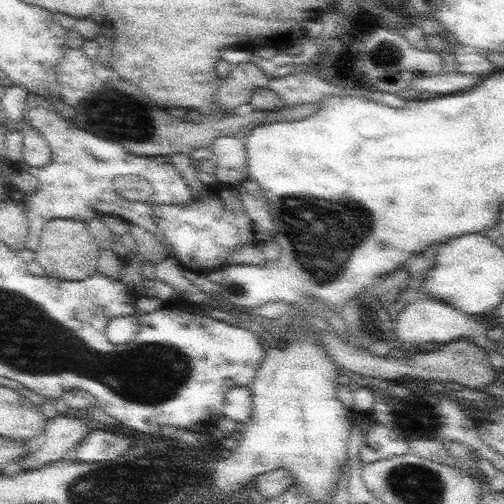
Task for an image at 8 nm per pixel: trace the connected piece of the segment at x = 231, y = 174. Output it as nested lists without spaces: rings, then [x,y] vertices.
[[[221,136],[209,148],[215,162],[215,178],[223,184],[241,184],[249,180],[245,140],[233,136]]]

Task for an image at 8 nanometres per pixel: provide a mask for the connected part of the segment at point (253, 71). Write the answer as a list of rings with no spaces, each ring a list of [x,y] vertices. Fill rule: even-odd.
[[[237,64],[231,68],[229,76],[219,80],[217,92],[215,92],[215,102],[221,110],[235,110],[241,104],[249,104],[251,96],[257,88],[265,88],[269,84],[271,76],[267,72],[253,64]]]

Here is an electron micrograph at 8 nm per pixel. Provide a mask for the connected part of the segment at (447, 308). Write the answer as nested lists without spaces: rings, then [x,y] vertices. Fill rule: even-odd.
[[[423,296],[411,304],[407,304],[399,318],[393,322],[395,326],[395,336],[397,340],[401,342],[403,348],[409,348],[409,346],[419,346],[419,344],[427,344],[427,342],[439,342],[439,344],[445,344],[449,340],[457,340],[457,338],[463,338],[463,336],[469,336],[479,348],[483,348],[485,352],[489,350],[497,350],[497,352],[503,352],[503,342],[493,342],[485,336],[485,324],[477,322],[475,316],[469,316],[465,312],[461,312],[459,308],[451,306],[449,302],[443,302],[435,296]]]

